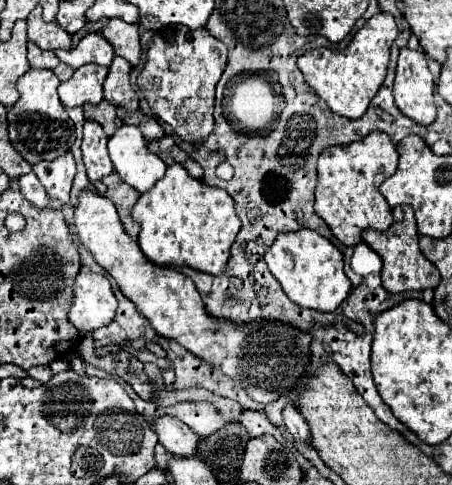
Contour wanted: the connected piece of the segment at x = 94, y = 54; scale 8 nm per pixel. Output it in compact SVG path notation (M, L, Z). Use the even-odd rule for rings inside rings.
M94 32L94 34L88 34L86 38L82 38L78 42L78 46L72 50L56 50L56 56L62 62L70 64L72 68L80 68L90 62L110 66L112 58L114 58L114 50L100 32Z

